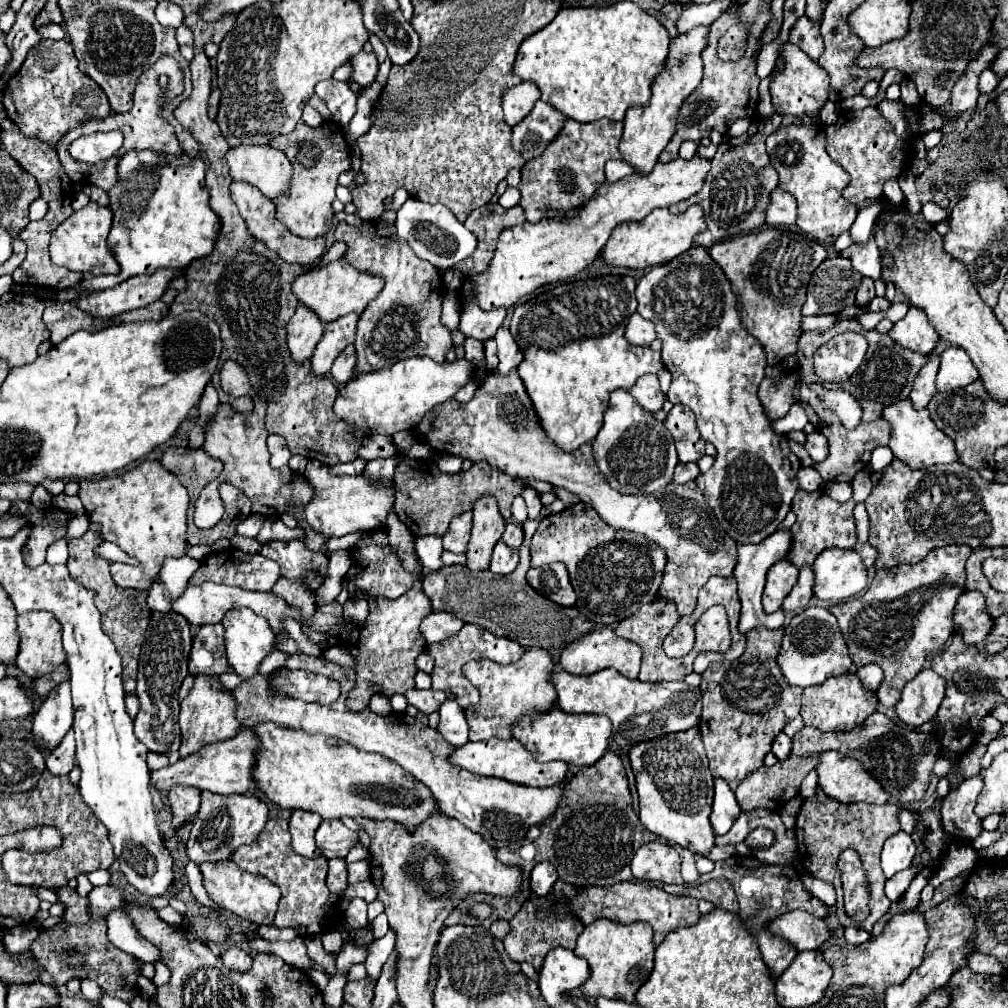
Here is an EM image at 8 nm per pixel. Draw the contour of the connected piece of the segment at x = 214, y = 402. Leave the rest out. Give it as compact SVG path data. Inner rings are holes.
M212 382L206 386L202 398L200 398L200 416L212 416L216 412L216 406L218 406L218 394L212 386Z

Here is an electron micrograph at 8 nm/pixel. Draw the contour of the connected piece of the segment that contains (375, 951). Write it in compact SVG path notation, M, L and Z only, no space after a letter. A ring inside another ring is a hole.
M388 930L386 936L374 940L368 946L368 958L366 958L364 966L366 966L366 972L368 972L370 980L376 982L380 978L382 964L388 960L388 956L392 954L392 950L394 950L394 932L392 930Z

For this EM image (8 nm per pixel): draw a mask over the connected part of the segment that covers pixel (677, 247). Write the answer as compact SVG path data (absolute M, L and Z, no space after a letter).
M698 204L690 206L684 214L671 214L668 208L658 208L640 222L630 222L626 226L618 226L612 232L608 244L604 246L602 256L604 256L606 264L642 270L648 266L668 262L668 260L676 258L678 254L686 252L688 248L694 246L694 238L698 234L702 234L704 230L706 230L704 210Z

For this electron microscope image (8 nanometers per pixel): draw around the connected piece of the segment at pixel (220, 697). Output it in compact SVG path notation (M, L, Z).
M196 676L196 682L190 694L180 702L178 724L182 732L182 744L178 750L180 758L186 758L198 752L204 744L216 744L216 742L230 740L240 730L240 724L236 720L236 702L232 694L222 690L218 678L206 678L206 676Z

